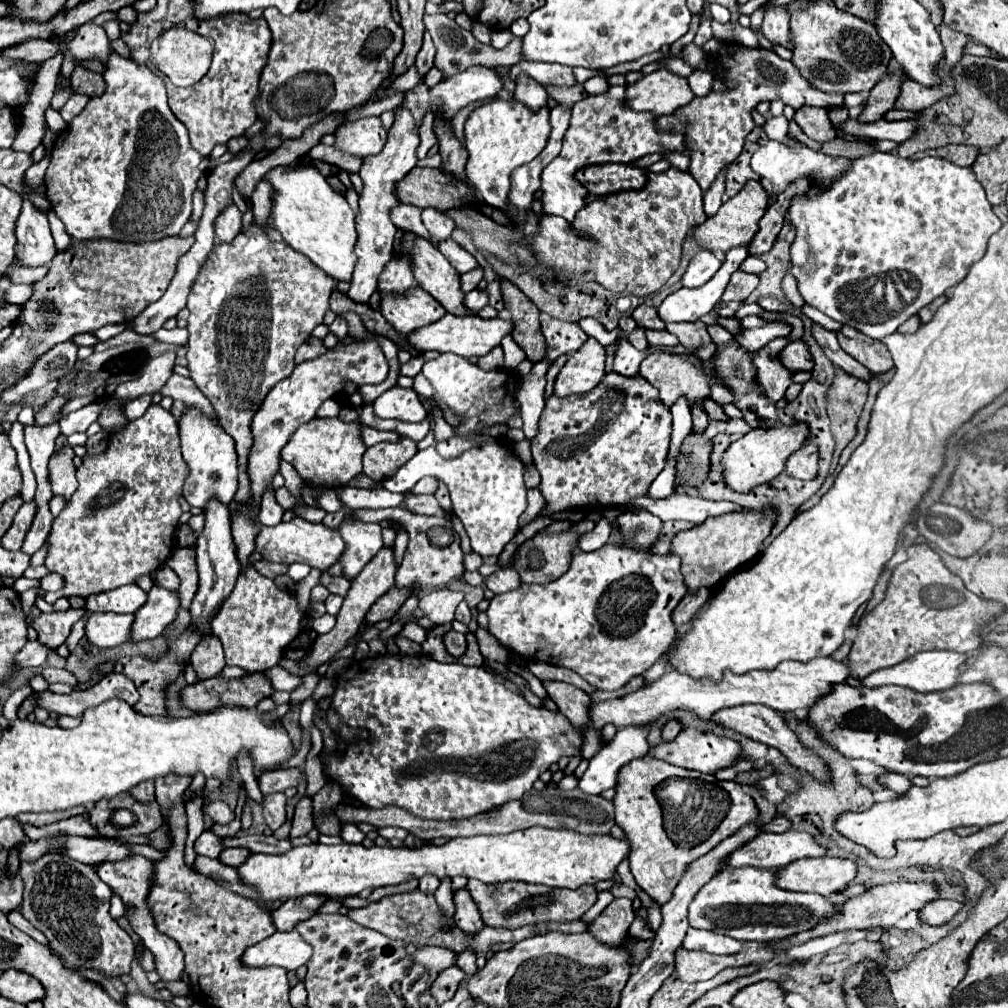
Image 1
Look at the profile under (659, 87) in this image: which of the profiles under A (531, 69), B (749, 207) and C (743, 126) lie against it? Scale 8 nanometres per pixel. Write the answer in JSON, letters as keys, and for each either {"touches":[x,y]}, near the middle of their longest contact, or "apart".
{"A":"apart","B":"apart","C":{"touches":[677,108]}}

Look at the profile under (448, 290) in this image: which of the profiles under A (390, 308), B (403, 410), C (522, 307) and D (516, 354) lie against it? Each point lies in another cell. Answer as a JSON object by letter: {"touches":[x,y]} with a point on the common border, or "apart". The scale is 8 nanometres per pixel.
{"A":{"touches":[434,298]},"B":"apart","C":"apart","D":"apart"}

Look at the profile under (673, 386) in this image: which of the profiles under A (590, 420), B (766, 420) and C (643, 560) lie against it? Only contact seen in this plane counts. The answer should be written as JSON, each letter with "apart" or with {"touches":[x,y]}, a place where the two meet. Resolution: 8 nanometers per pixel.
{"A":{"touches":[655,389]},"B":{"touches":[721,378]},"C":"apart"}

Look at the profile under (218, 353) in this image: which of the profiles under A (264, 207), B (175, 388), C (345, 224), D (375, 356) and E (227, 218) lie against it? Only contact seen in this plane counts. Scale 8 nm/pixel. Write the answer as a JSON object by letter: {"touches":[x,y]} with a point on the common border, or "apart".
{"A":{"touches":[261,223]},"B":{"touches":[205,397]},"C":{"touches":[299,252]},"D":{"touches":[251,434]},"E":{"touches":[231,240]}}

